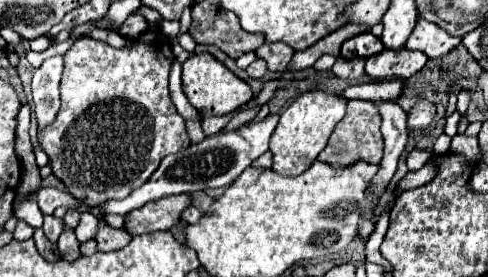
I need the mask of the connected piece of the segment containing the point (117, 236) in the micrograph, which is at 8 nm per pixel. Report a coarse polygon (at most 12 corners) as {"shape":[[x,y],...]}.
{"shape":[[98,218],[98,250],[120,250],[132,236]]}

